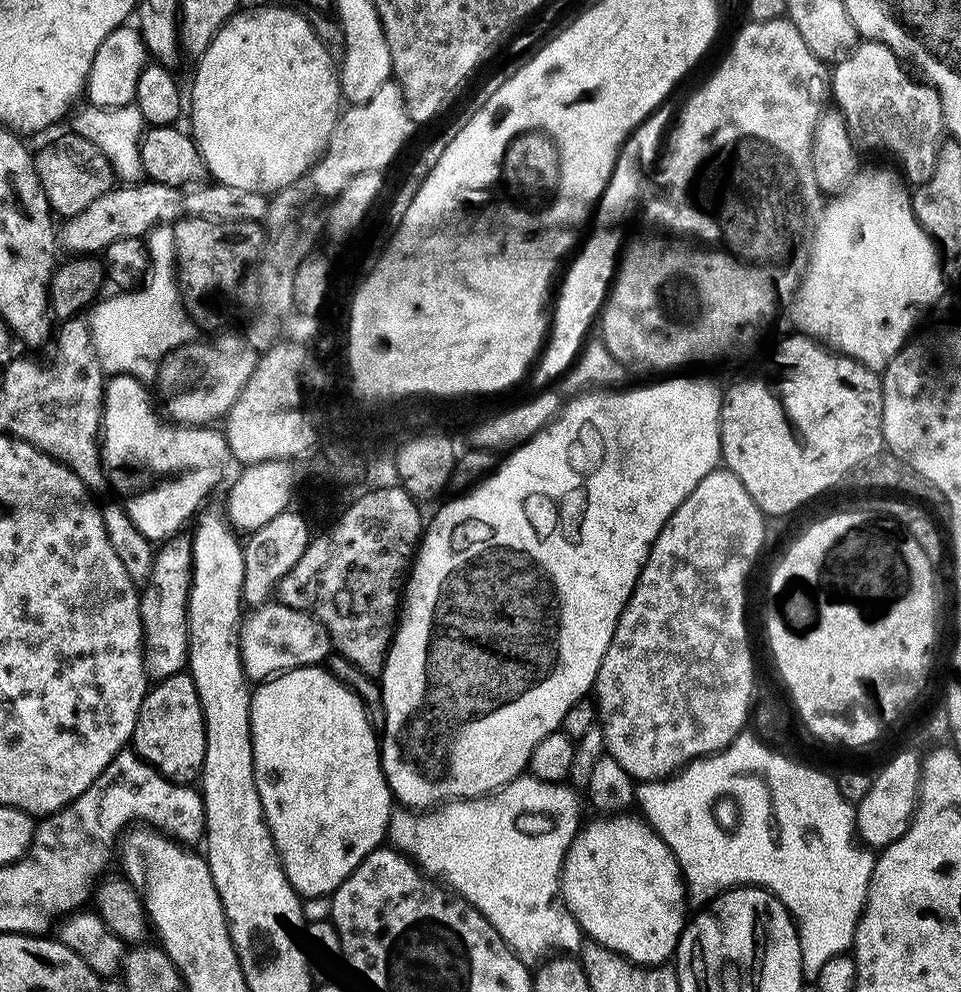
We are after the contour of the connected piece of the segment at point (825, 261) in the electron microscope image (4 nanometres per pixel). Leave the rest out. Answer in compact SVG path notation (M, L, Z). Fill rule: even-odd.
M861 167L856 176L840 192L831 197L832 200L823 205L816 222L816 230L812 238L812 250L808 254L808 268L804 271L804 276L800 279L800 289L796 292L796 298L790 305L790 316L797 324L799 331L806 336L812 336L819 340L821 344L836 349L844 356L854 358L858 362L866 365L871 372L883 373L884 367L891 362L900 349L908 343L910 337L917 331L916 323L924 316L927 308L932 308L940 300L940 295L944 292L944 268L940 265L941 249L935 240L929 236L925 228L918 222L918 218L912 209L912 197L905 181L899 171L891 172L888 168L866 168Z

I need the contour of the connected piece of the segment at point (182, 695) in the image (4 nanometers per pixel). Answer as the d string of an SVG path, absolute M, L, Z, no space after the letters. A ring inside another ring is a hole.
M187 671L157 680L149 687L130 744L142 760L175 784L191 785L199 777L206 758L206 726L198 690Z

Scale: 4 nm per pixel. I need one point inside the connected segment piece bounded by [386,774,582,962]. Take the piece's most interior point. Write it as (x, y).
(502, 852)

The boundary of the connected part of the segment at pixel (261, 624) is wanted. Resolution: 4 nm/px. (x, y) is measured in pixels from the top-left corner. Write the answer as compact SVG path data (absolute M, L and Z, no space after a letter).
M269 602L251 609L240 622L240 657L244 674L252 682L263 682L292 668L320 666L330 655L328 631L305 612L279 602Z

